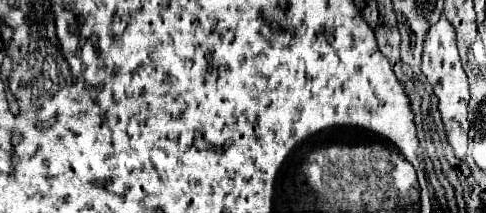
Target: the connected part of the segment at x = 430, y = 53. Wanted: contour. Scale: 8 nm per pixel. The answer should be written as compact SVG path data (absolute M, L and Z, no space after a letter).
M441 17L435 27L431 27L431 31L425 39L421 71L427 77L427 81L431 83L433 93L439 99L439 113L441 113L447 141L453 147L455 157L463 163L465 153L467 153L467 133L469 133L469 121L467 121L469 83L467 83L467 75L465 75L461 61L459 61L459 53L457 53L457 45L455 45L455 31L453 31L451 23L447 23L445 17Z

